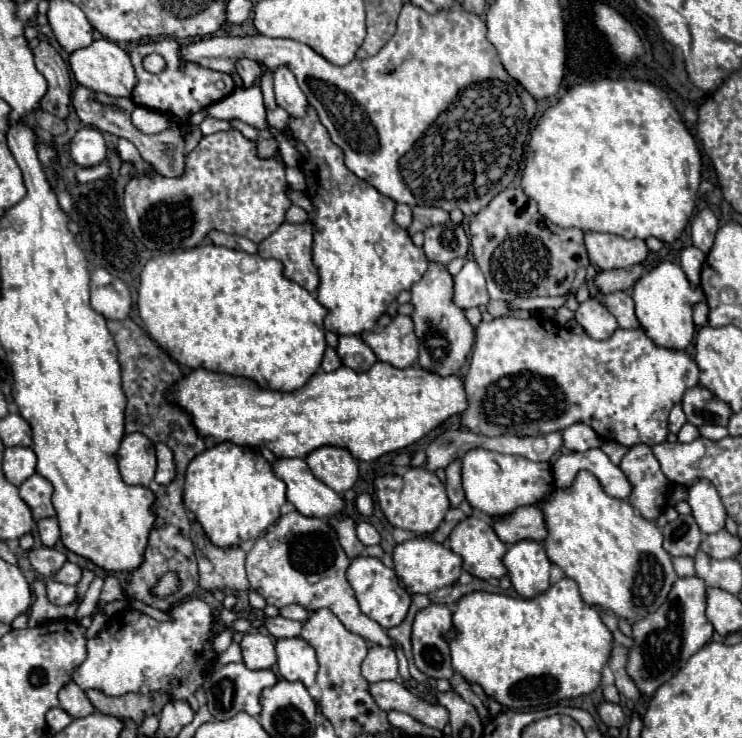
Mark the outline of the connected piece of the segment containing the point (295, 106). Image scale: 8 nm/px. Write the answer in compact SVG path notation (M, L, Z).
M280 66L272 72L272 80L274 80L276 104L284 108L290 116L304 116L308 100L296 82L296 76L286 66Z

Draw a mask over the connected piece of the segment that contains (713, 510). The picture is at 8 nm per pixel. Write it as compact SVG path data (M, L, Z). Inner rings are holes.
M696 480L688 486L688 504L692 516L704 534L718 532L726 522L726 508L710 480Z

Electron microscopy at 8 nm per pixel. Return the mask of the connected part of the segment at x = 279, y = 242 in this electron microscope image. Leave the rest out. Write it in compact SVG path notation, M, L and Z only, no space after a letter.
M284 222L272 236L258 244L260 258L276 258L284 264L284 276L308 292L318 288L318 270L312 262L312 224Z

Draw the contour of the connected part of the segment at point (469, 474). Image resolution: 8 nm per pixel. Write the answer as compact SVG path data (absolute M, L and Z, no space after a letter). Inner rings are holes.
M472 448L462 458L462 488L472 508L488 516L506 516L518 506L544 500L554 490L554 476L548 462L532 462L524 456L510 456L484 448Z

